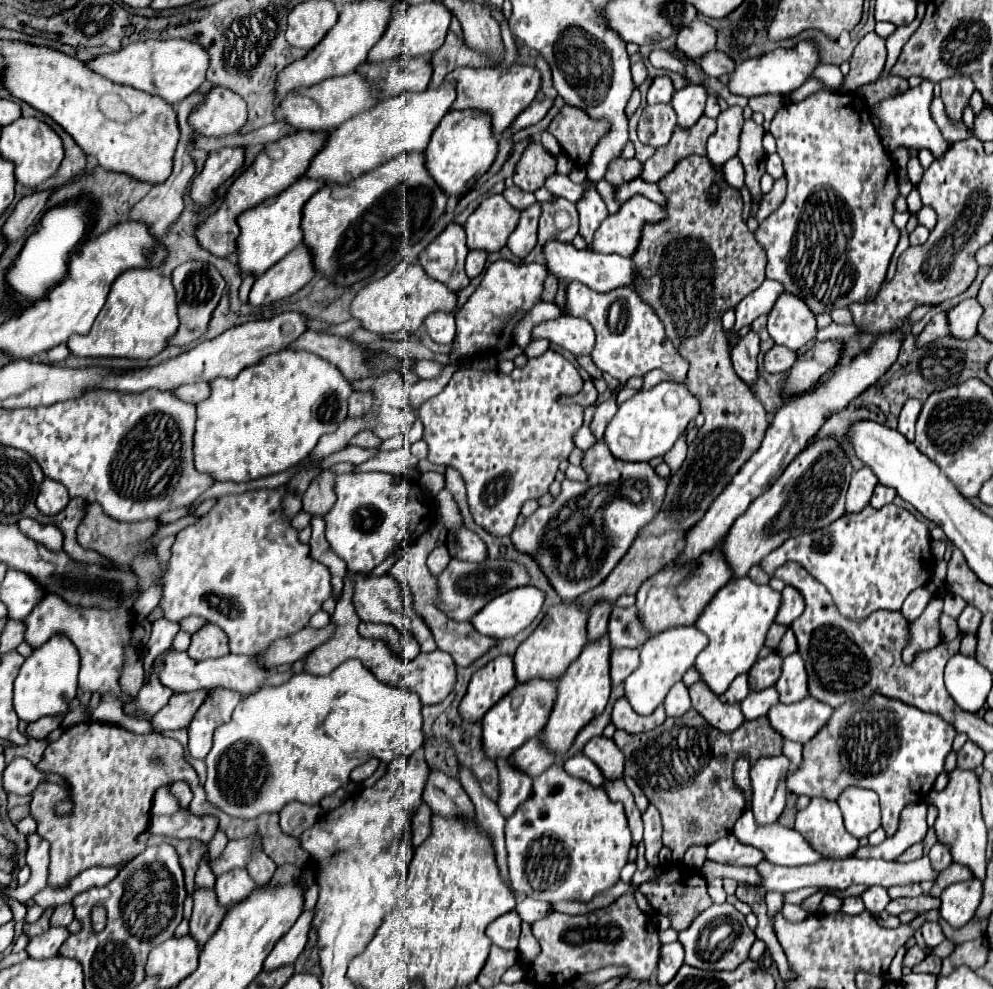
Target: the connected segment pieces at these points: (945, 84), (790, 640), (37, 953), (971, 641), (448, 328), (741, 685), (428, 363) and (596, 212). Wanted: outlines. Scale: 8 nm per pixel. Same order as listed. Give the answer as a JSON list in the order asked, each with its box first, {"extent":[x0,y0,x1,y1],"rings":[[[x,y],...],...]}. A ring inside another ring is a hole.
[{"extent":[941,76,975,120],"rings":[[[967,76],[947,78],[941,84],[941,100],[945,104],[945,112],[951,120],[961,120],[963,110],[969,106],[969,98],[975,92],[975,84]]]},{"extent":[777,630,798,658],"rings":[[[787,630],[785,636],[783,636],[783,640],[781,640],[781,644],[779,644],[779,648],[777,648],[777,654],[779,654],[781,658],[785,658],[785,656],[796,652],[797,649],[798,646],[794,632]]]},{"extent":[25,928,69,958],"rings":[[[49,928],[41,936],[35,936],[27,944],[25,950],[27,950],[29,958],[51,958],[59,952],[59,948],[67,940],[67,936],[69,936],[67,928]]]},{"extent":[961,634,977,656],"rings":[[[963,634],[961,654],[963,656],[975,656],[975,646],[977,646],[977,638],[973,634]]]},{"extent":[425,312,455,344],"rings":[[[435,312],[425,320],[427,334],[437,344],[451,344],[455,338],[455,318],[447,312]]]},{"extent":[721,674,749,704],"rings":[[[743,674],[743,676],[739,676],[739,678],[733,680],[731,688],[721,696],[721,700],[723,700],[725,704],[735,704],[735,702],[745,700],[747,694],[749,694],[749,684],[747,684],[747,676]]]},{"extent":[413,360,444,379],"rings":[[[418,360],[413,364],[416,375],[421,379],[432,379],[439,376],[444,365],[432,360]]]},{"extent":[577,184,609,246],"rings":[[[595,184],[583,194],[583,198],[577,204],[579,216],[581,216],[581,226],[579,226],[579,234],[585,238],[587,246],[591,246],[593,234],[599,228],[599,224],[609,216],[605,202],[601,200],[601,196],[595,190]]]}]

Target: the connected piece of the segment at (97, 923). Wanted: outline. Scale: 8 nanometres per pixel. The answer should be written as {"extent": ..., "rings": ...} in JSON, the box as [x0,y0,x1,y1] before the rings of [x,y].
{"extent":[91,904,105,932],"rings":[[[95,904],[93,912],[91,912],[91,928],[97,928],[97,932],[101,932],[105,928],[105,912],[101,904]]]}

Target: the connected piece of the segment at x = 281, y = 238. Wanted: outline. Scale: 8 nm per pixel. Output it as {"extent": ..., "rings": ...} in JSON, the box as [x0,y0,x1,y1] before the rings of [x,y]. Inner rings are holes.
{"extent":[237,178,323,276],"rings":[[[299,178],[295,184],[291,184],[281,194],[265,200],[263,204],[247,210],[239,216],[239,228],[241,234],[237,238],[237,252],[239,252],[239,268],[243,274],[259,276],[265,270],[269,270],[273,264],[277,264],[281,258],[285,258],[295,246],[303,240],[301,230],[301,216],[305,202],[323,188],[323,180],[311,180],[311,178]]]}

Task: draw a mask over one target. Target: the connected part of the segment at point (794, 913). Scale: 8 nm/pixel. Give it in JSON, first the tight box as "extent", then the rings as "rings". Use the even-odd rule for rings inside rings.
{"extent":[783,904,809,922],"rings":[[[785,904],[785,906],[783,906],[783,916],[785,916],[789,922],[803,922],[803,920],[809,916],[809,912],[803,910],[801,906]]]}

